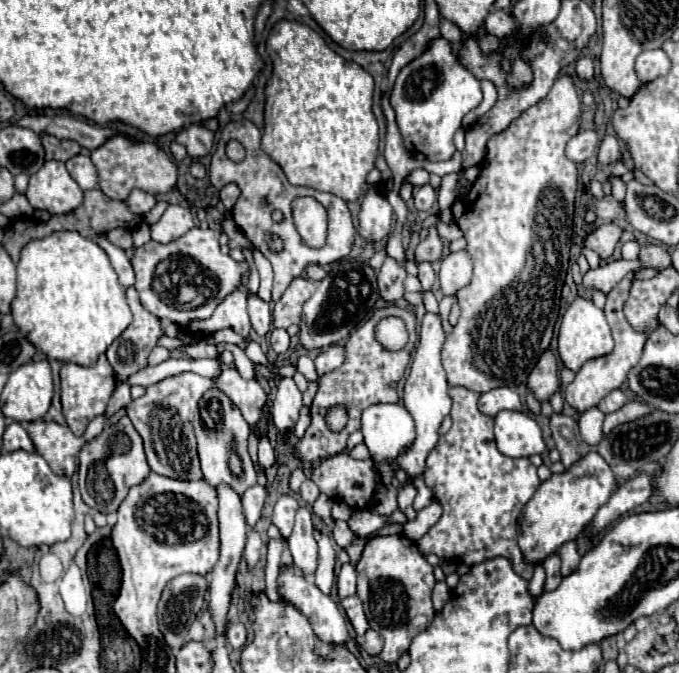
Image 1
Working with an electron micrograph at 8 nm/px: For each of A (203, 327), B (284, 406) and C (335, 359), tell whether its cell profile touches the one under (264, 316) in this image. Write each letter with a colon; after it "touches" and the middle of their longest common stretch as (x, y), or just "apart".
A: touches (247, 311)
B: apart
C: apart

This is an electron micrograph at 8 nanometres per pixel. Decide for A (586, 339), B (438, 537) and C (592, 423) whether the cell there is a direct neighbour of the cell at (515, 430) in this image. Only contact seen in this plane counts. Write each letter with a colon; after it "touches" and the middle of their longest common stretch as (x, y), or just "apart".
A: apart
B: touches (498, 448)
C: apart

